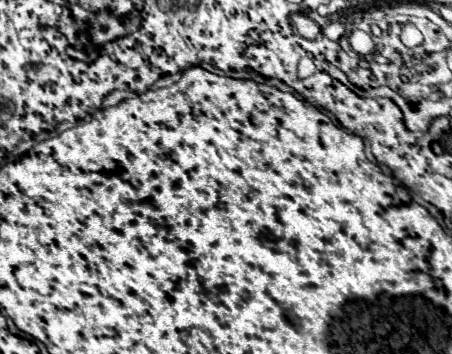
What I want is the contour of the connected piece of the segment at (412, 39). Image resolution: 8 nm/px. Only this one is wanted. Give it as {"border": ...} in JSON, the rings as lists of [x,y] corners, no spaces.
{"border":[[[408,24],[402,29],[400,39],[405,46],[414,48],[416,46],[416,36],[418,39],[420,33],[414,25]]]}

